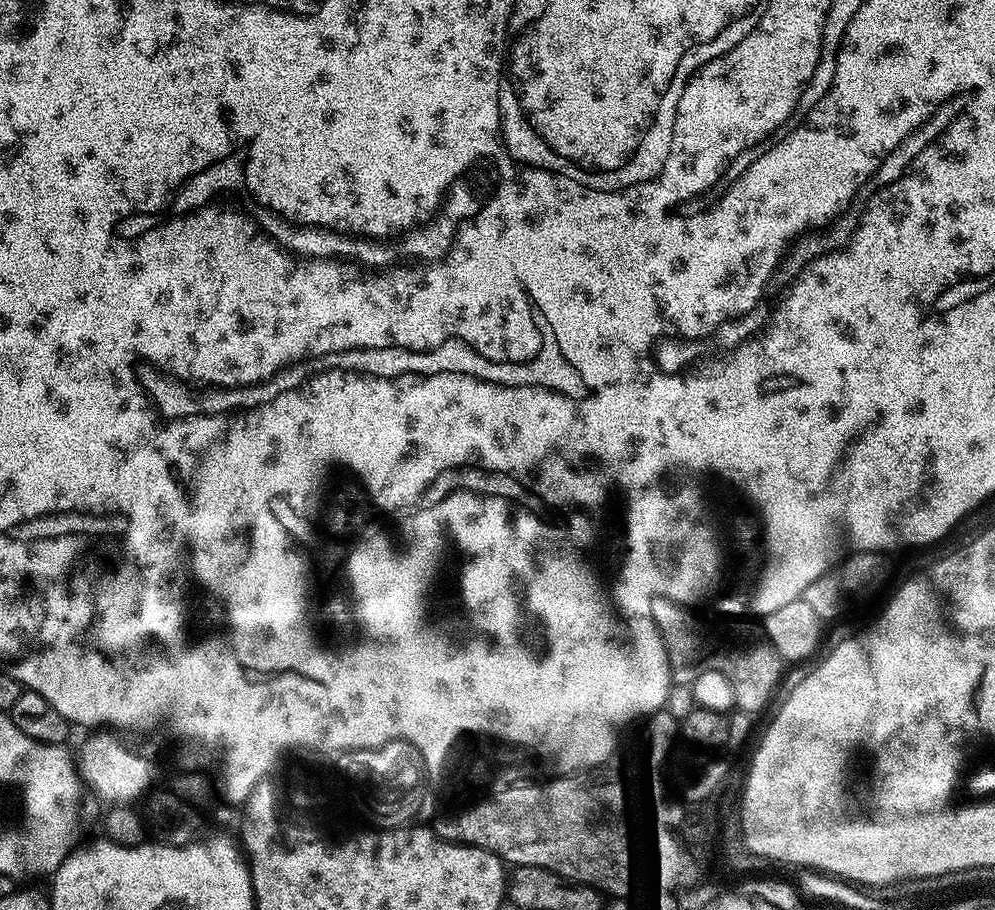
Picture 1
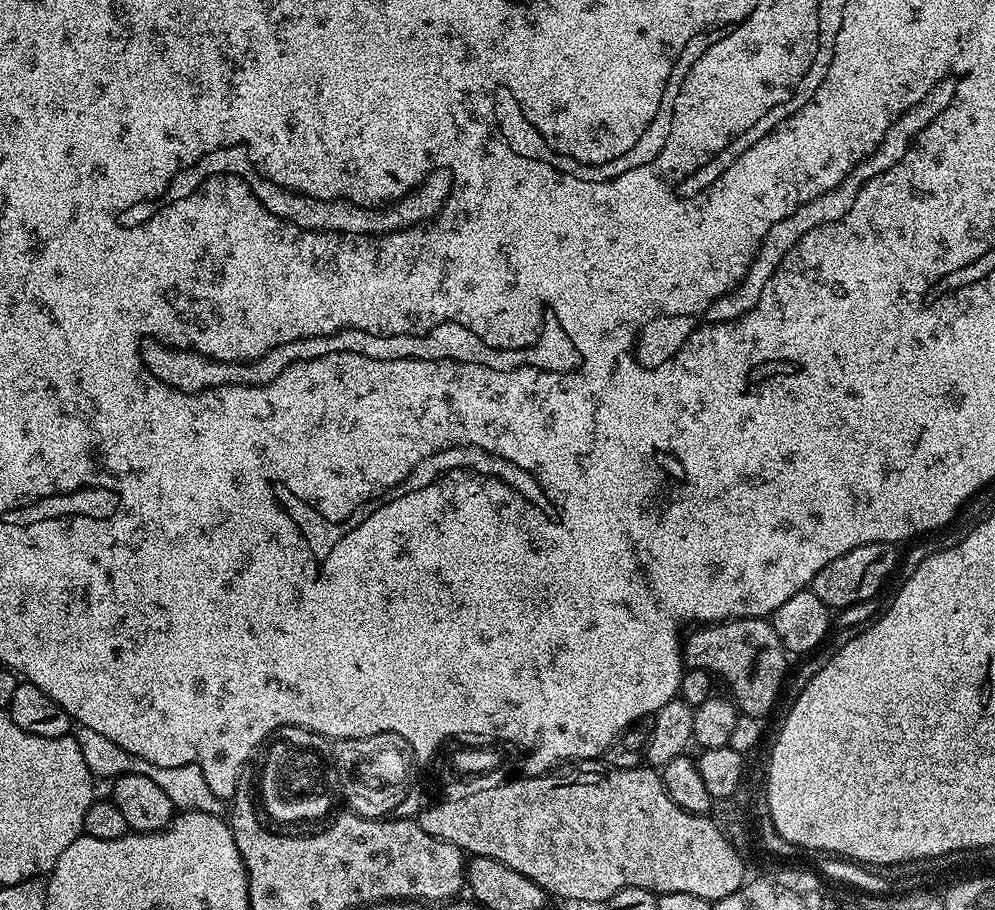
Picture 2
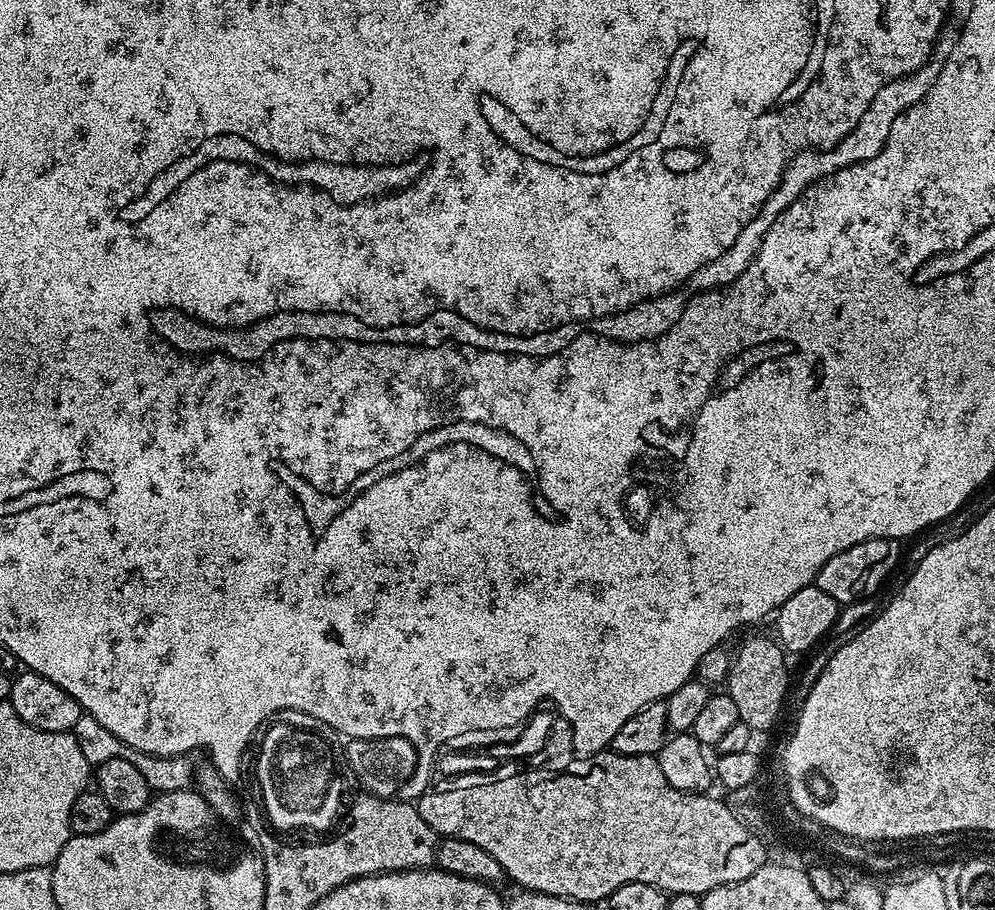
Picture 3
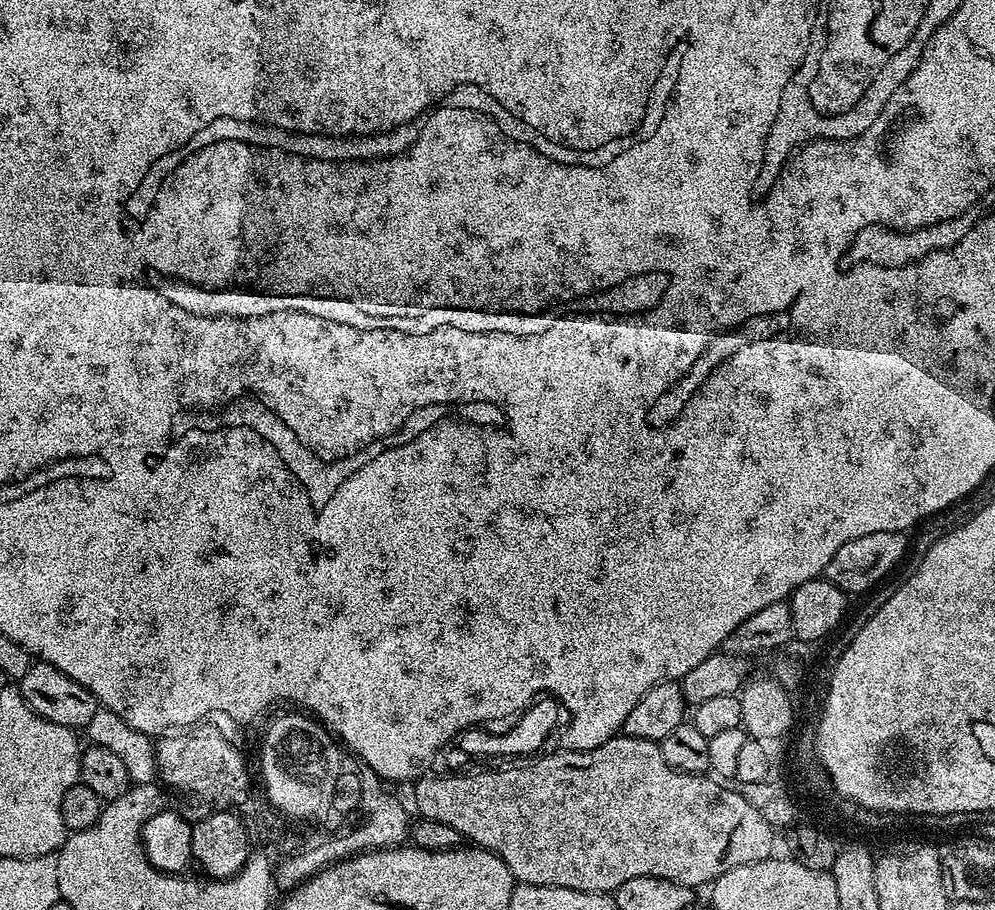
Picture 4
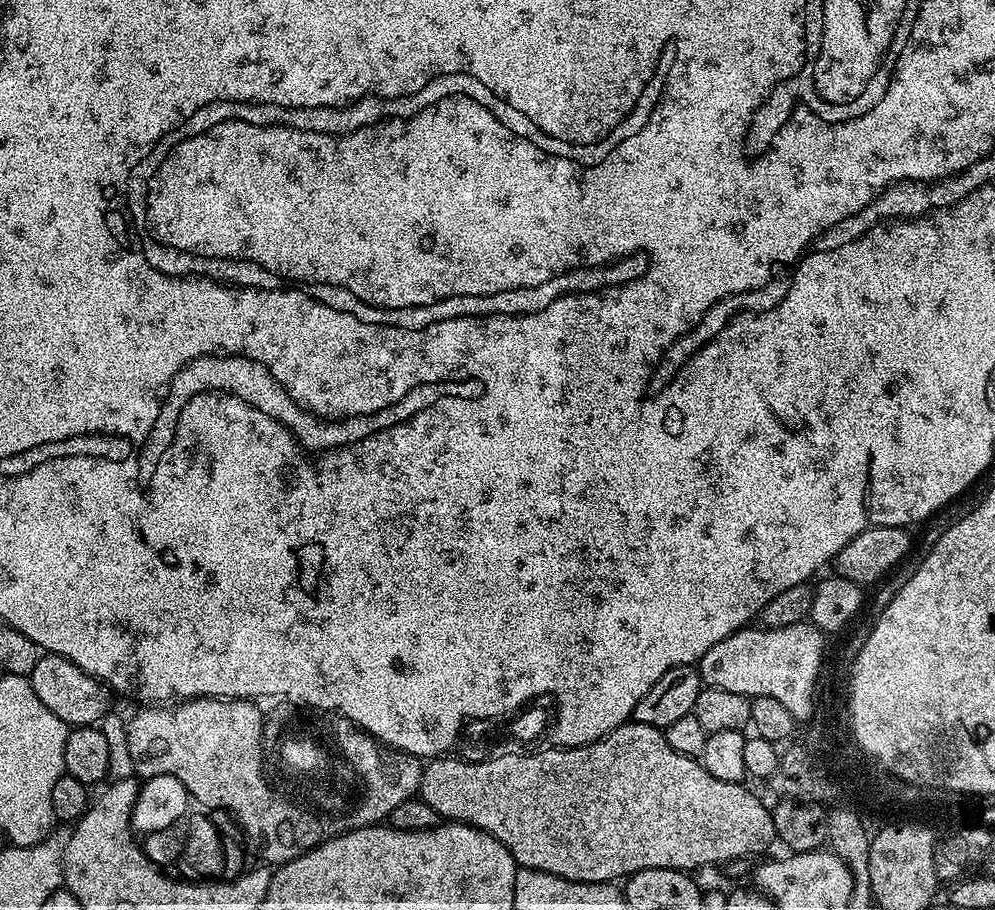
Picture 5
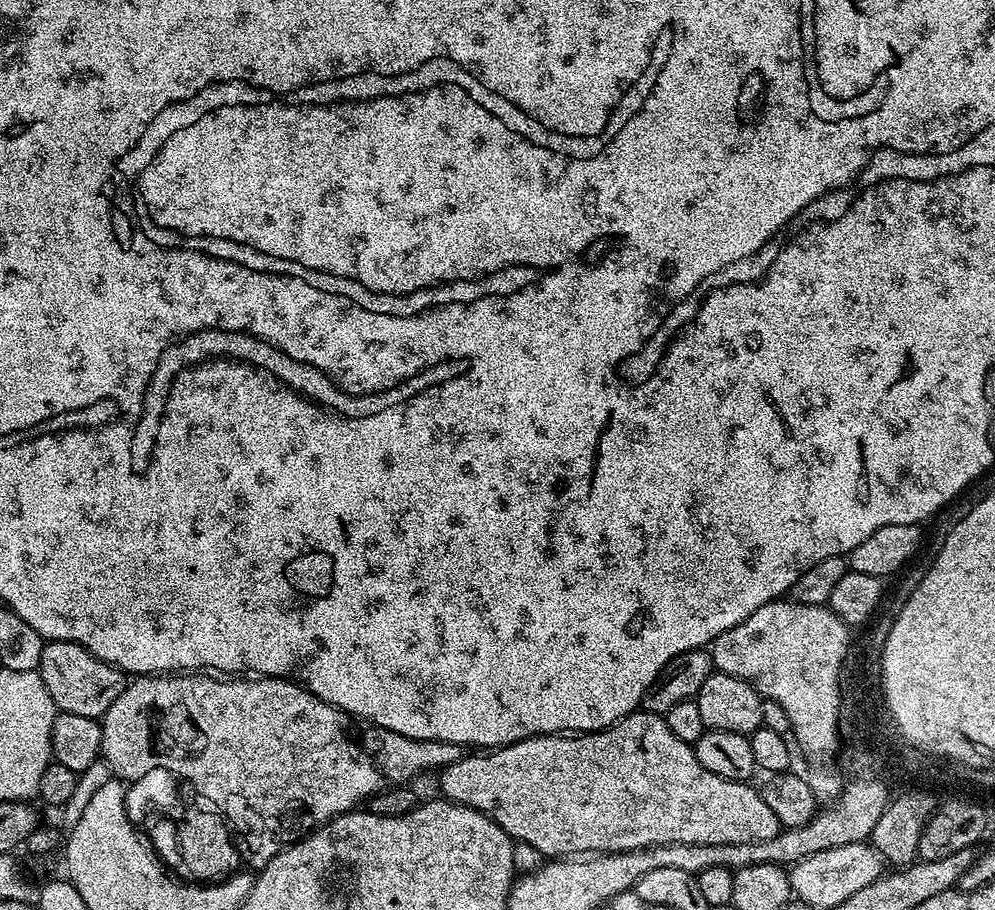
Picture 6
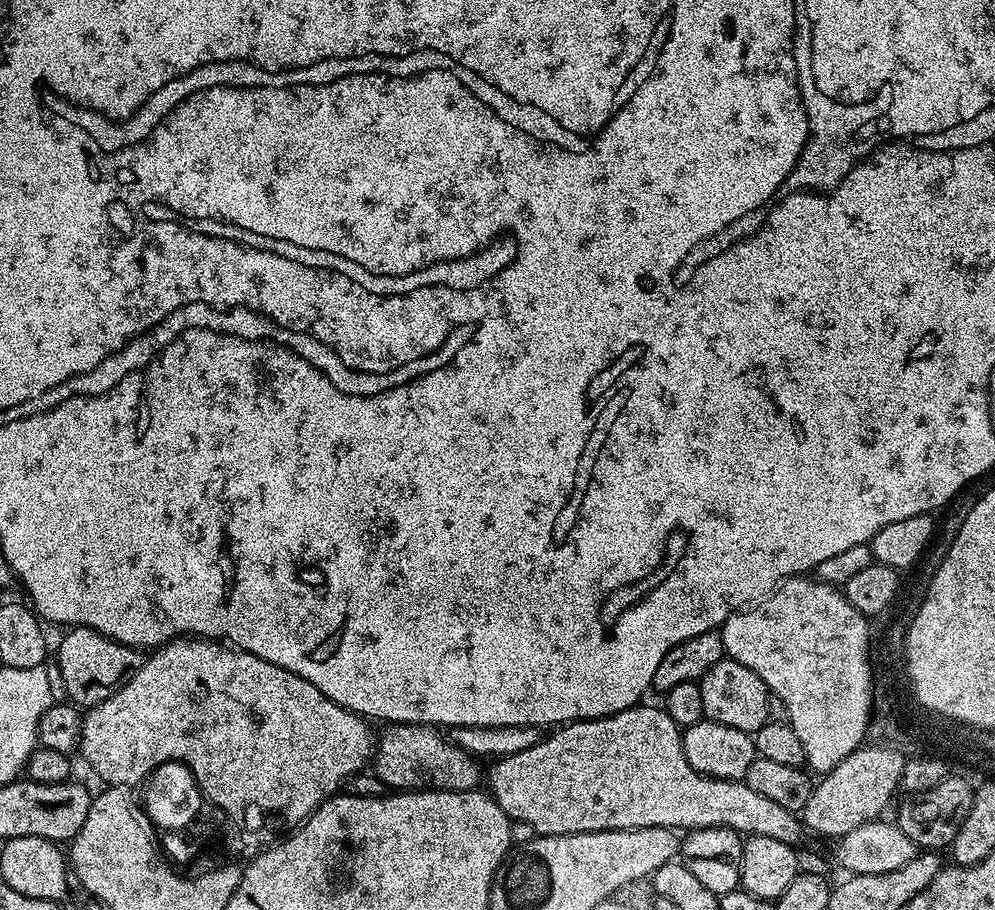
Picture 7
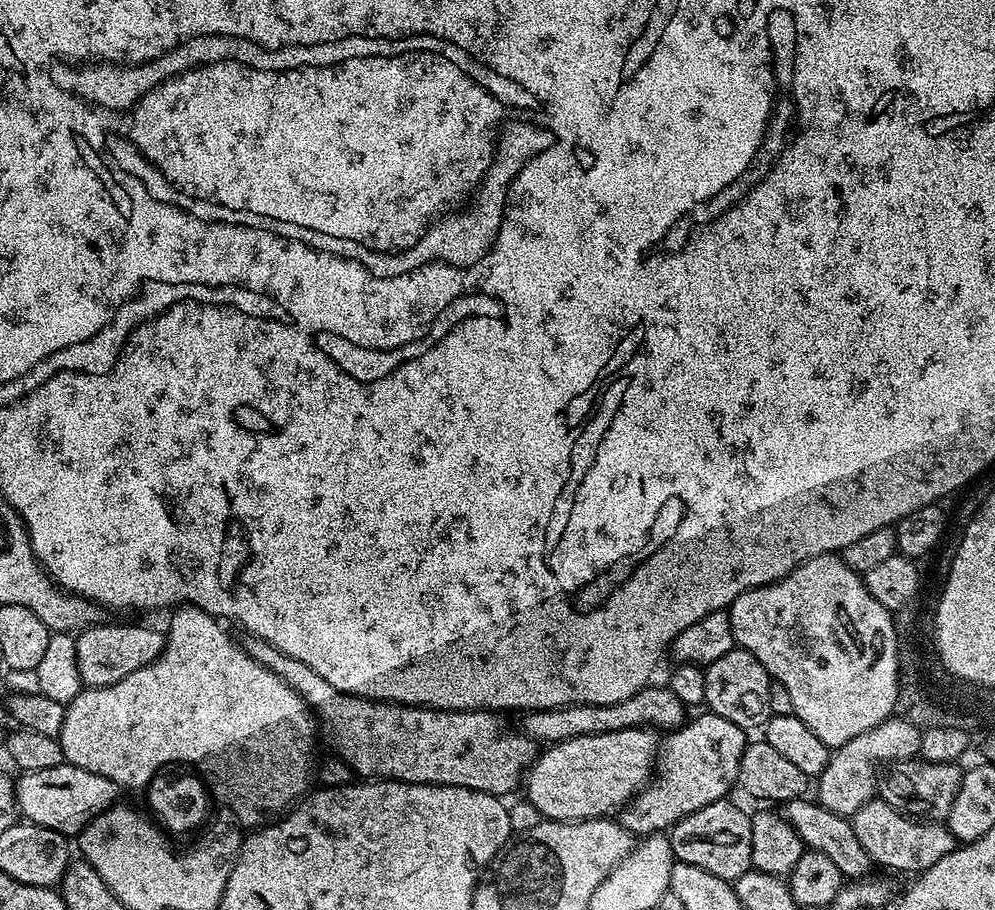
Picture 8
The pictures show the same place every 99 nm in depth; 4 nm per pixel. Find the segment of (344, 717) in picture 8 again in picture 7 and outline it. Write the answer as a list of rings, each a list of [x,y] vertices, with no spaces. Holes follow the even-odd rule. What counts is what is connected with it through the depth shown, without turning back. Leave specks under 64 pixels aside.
[[[390,724],[379,733],[374,771],[392,790],[471,792],[480,780],[481,761],[462,750],[439,727],[430,724]]]

